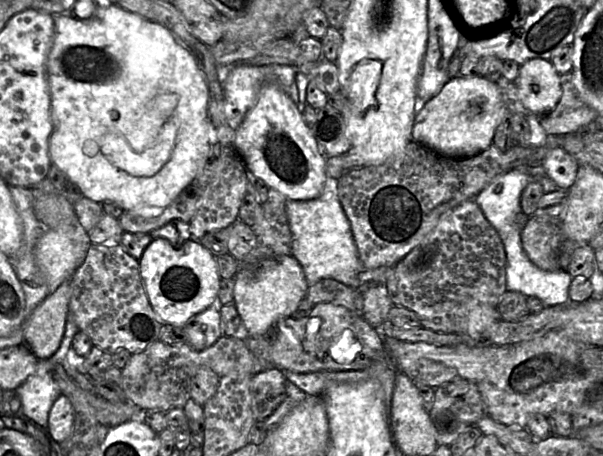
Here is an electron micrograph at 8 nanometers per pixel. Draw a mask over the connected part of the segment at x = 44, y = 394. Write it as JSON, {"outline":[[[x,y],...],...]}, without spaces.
{"outline":[[[69,310],[64,336],[57,352],[49,359],[39,360],[35,372],[16,389],[21,400],[21,413],[36,426],[48,427],[50,410],[62,394],[54,379],[55,367],[63,363],[78,330],[74,315]]]}

